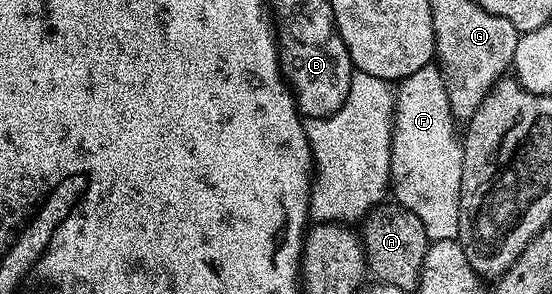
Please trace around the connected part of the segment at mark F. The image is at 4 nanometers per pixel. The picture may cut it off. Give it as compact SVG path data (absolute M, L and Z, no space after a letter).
M429 65L418 69L418 73L410 73L410 77L399 80L398 86L395 88L396 93L396 117L392 120L392 152L390 153L390 173L392 178L390 180L390 191L394 196L395 202L399 203L400 206L410 209L410 213L414 213L414 217L418 217L418 221L422 221L422 225L426 229L429 240L435 241L437 239L456 239L458 236L458 213L460 212L460 190L462 189L462 161L464 160L464 144L458 138L458 131L456 135L456 127L458 127L457 120L452 118L452 110L450 109L450 101L446 97L446 85L444 84L444 78L440 72L439 66Z

